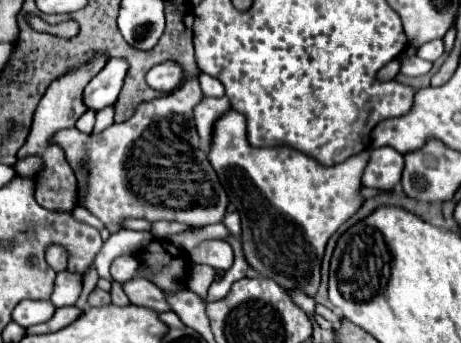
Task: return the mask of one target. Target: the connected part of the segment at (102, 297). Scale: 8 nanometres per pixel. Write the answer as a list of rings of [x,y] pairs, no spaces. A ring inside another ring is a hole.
[[[94,288],[94,292],[88,296],[90,306],[104,306],[108,302],[110,302],[110,294],[106,290],[100,290],[100,288]]]

